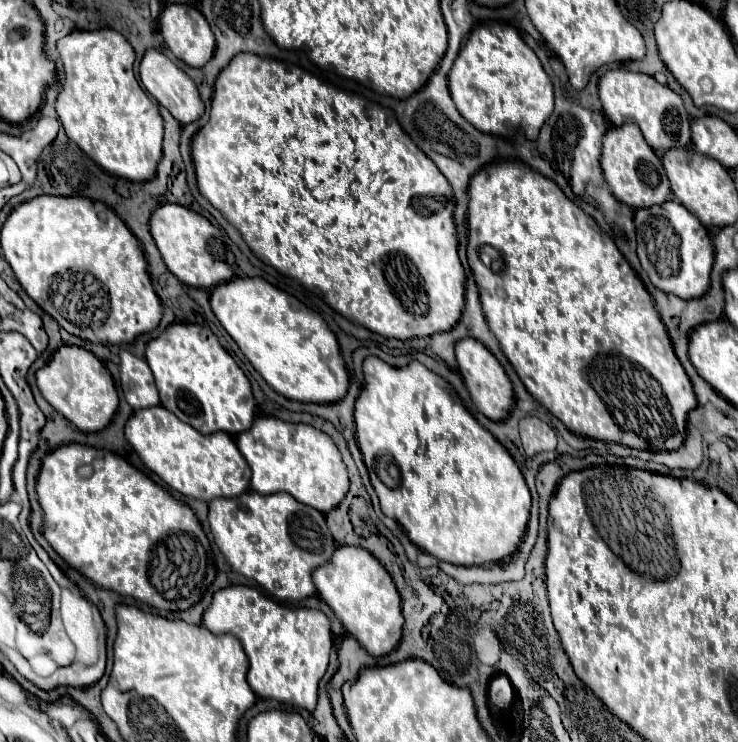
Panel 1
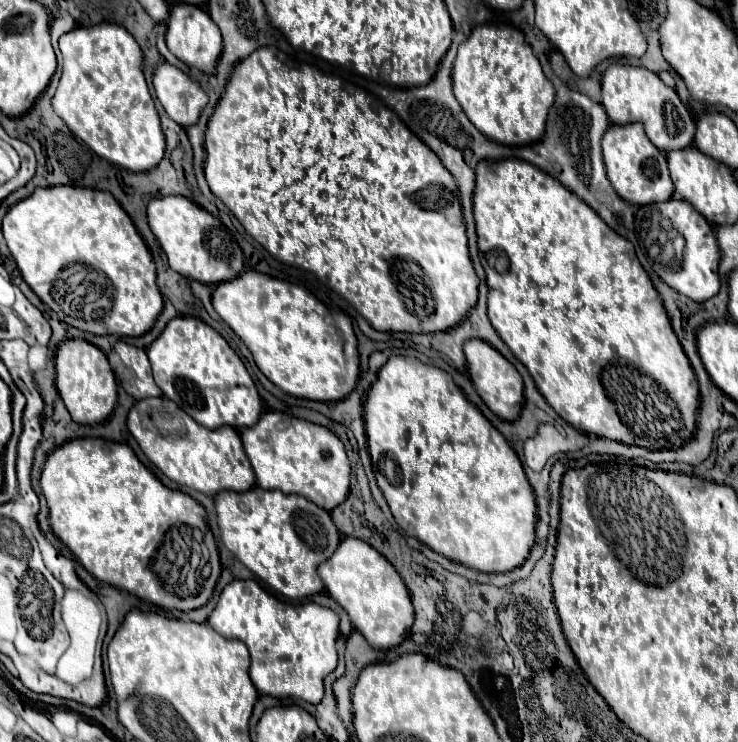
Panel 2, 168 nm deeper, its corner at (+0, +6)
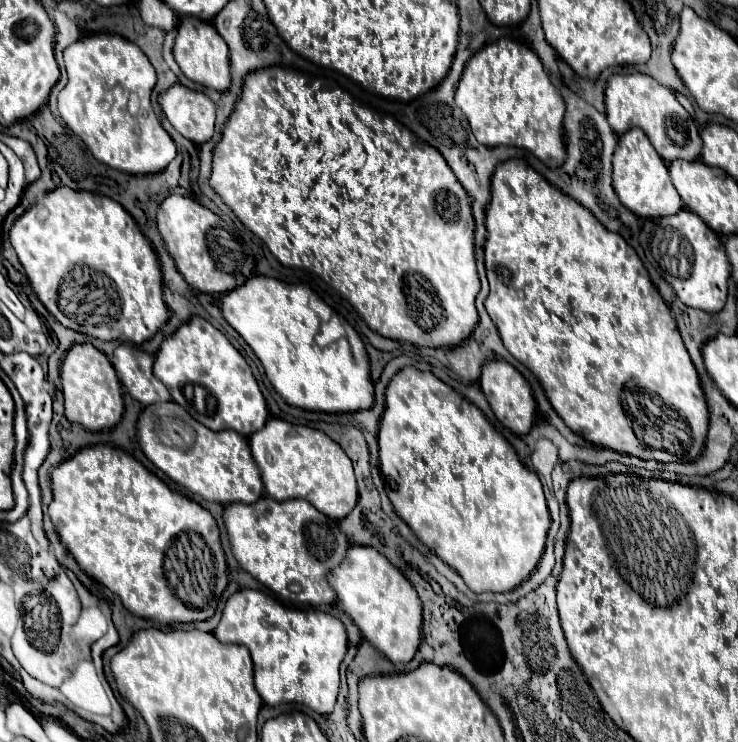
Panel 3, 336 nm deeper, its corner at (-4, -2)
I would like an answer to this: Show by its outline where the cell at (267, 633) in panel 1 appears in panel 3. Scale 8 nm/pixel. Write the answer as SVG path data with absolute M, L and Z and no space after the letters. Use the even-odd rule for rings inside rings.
M239 589L229 597L215 637L249 649L255 665L255 689L265 705L303 703L321 715L333 711L339 693L339 665L347 653L347 631L337 617L313 609L285 609L261 591Z

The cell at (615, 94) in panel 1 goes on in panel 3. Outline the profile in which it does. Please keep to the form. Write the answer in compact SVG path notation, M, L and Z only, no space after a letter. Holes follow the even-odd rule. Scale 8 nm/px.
M643 73L611 75L607 81L607 89L605 89L605 105L607 105L607 113L605 113L607 121L617 135L629 131L635 125L645 131L655 151L667 163L675 159L685 159L685 161L699 159L701 137L699 137L699 129L695 121L677 101L673 91L663 87L649 75L643 75Z

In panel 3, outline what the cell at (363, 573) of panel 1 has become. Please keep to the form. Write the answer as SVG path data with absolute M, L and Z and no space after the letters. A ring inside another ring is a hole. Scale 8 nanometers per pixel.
M351 545L343 563L327 575L343 611L361 629L363 637L389 661L407 663L421 645L421 601L407 577L375 547Z

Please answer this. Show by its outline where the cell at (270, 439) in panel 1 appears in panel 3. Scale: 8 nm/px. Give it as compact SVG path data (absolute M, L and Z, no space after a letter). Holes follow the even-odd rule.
M269 419L267 425L249 437L253 459L261 469L265 493L271 499L305 499L331 519L347 517L357 503L357 483L349 457L323 431L291 425L283 419Z

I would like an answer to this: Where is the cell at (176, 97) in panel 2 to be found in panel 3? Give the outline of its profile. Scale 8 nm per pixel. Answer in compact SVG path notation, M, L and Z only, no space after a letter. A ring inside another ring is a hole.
M177 83L159 97L159 103L169 123L183 137L197 145L203 145L213 137L215 105L207 95Z

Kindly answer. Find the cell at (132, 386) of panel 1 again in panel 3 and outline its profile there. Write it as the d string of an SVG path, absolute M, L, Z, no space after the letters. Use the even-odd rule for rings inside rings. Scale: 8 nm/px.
M127 343L119 345L111 357L111 363L121 379L121 383L127 387L129 395L133 399L139 399L143 405L151 405L155 401L169 401L171 395L167 387L153 375L153 357L145 351L131 347Z

